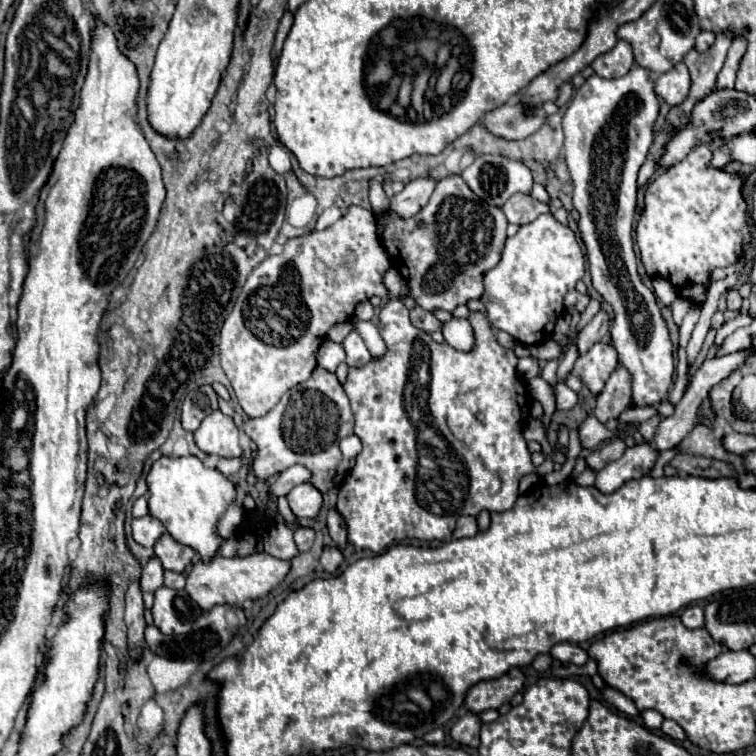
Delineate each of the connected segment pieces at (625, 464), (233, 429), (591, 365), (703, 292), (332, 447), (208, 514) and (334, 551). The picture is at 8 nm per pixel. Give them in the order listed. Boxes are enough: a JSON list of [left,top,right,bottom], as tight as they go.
[[595,440,659,494],[195,410,241,458],[573,342,617,394],[635,146,753,306],[243,366,355,492],[147,456,235,560],[321,546,343,572]]

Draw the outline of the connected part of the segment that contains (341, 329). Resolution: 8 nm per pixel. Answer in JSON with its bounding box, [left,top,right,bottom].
[327,320,353,342]

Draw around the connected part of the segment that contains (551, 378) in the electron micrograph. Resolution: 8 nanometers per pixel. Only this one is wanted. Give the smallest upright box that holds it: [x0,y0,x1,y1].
[541,360,559,388]

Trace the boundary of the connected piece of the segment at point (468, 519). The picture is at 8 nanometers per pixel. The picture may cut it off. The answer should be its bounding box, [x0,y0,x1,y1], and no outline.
[453,516,477,538]

